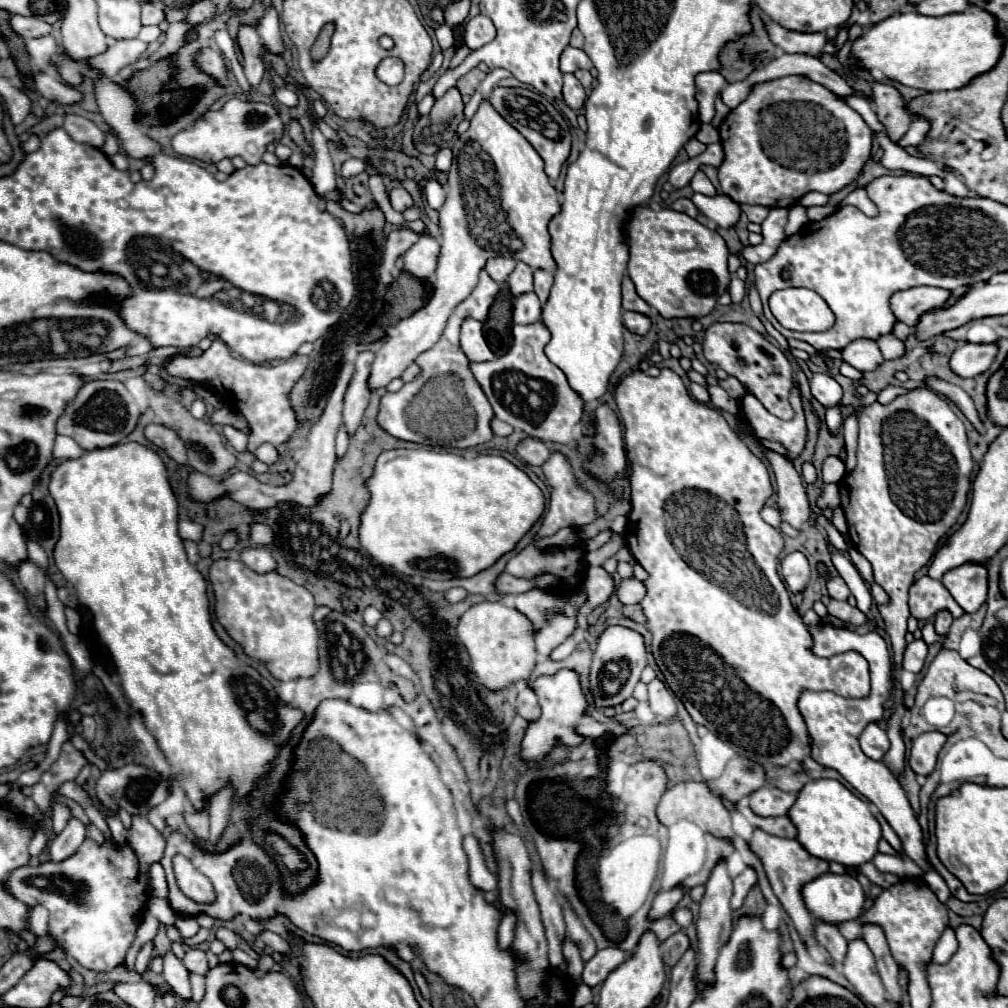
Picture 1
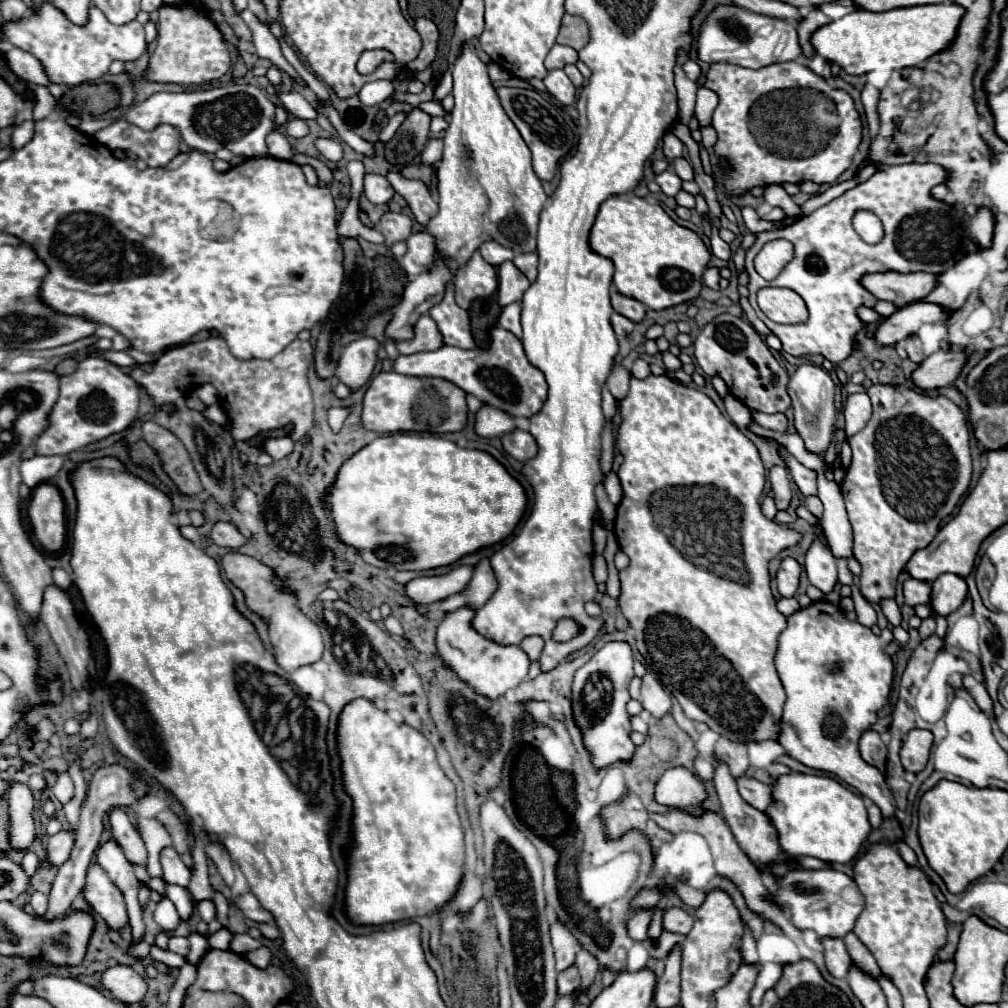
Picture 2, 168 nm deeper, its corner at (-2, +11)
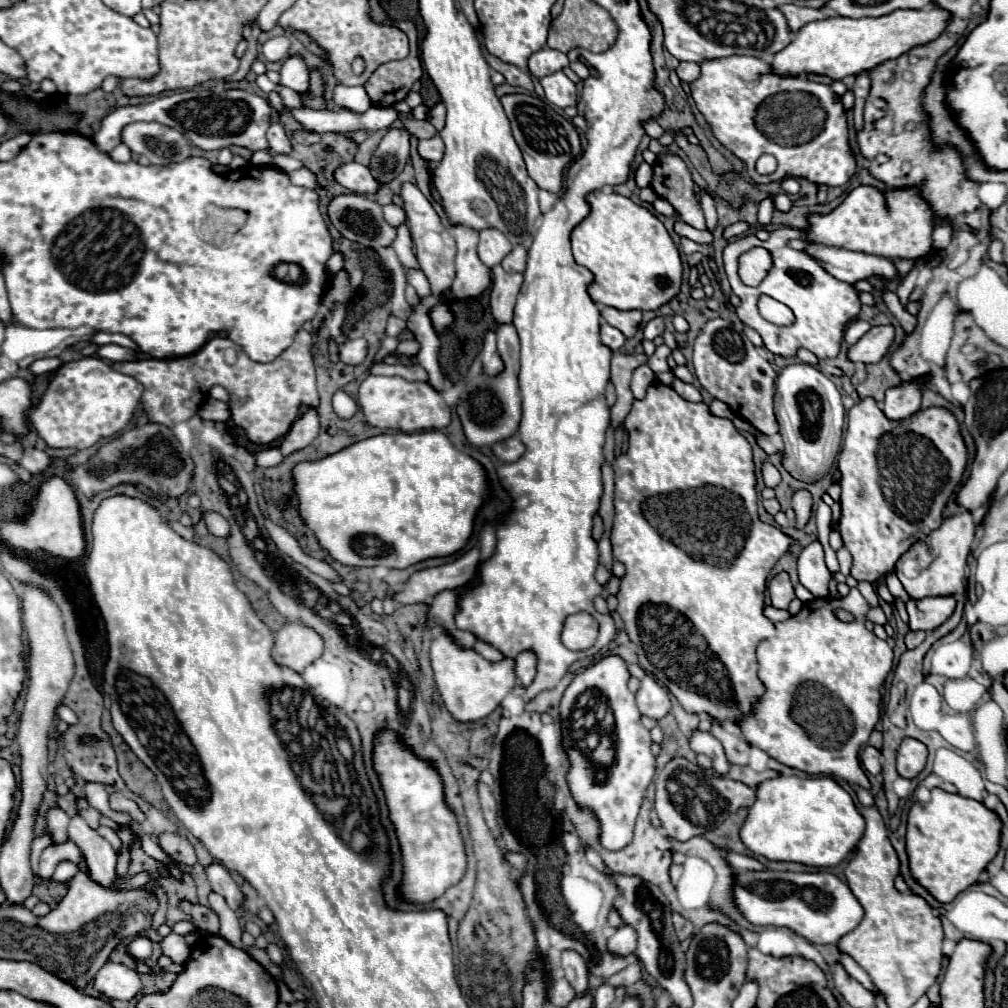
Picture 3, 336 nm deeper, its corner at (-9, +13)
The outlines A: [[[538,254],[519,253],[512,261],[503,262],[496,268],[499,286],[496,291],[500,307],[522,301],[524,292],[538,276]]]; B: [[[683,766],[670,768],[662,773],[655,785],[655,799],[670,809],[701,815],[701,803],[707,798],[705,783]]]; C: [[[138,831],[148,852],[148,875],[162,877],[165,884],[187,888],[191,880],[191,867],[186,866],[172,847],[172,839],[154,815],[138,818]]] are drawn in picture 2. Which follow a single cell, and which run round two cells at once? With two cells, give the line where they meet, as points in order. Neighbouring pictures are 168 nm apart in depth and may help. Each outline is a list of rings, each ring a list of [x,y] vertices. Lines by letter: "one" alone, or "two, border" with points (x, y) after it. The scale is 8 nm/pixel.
A: two, border (513, 261), (522, 272), (531, 282)
B: one
C: two, border (171, 845), (164, 847), (158, 855), (161, 876)

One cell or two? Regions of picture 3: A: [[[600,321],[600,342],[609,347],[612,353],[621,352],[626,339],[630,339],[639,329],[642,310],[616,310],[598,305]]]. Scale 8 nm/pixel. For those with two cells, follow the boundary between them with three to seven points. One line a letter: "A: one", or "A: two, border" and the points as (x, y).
A: two, border (602, 321), (604, 320), (616, 327), (625, 339)

